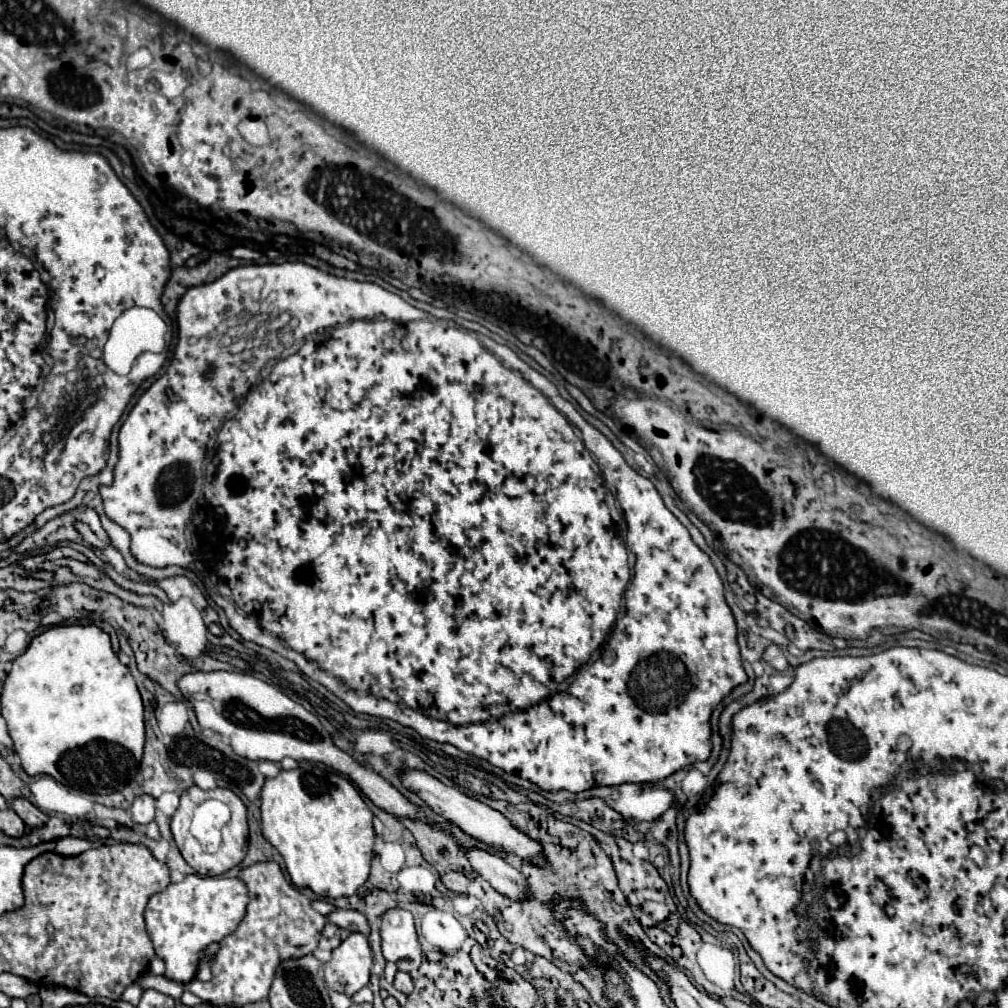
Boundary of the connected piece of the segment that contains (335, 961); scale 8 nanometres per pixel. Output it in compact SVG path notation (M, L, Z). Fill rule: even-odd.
M351 932L341 946L333 950L329 962L325 962L325 982L331 990L353 996L357 990L369 984L373 954L367 936Z

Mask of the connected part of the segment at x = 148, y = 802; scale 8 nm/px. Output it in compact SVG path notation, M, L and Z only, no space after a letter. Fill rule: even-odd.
M137 796L131 806L131 816L137 824L149 824L155 818L155 798L153 796Z

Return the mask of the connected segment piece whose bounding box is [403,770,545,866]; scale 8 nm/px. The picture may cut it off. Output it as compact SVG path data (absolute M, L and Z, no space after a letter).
M405 770L403 774L403 786L411 792L415 792L425 804L431 806L433 812L437 812L439 816L443 816L445 820L453 822L455 826L459 826L467 836L475 838L475 840L481 840L485 842L487 846L495 848L495 850L501 850L505 854L513 854L513 856L519 856L523 862L529 862L533 866L545 866L545 852L543 852L543 846L529 838L523 830L517 830L517 826L513 826L499 810L459 792L457 788L449 788L445 786L443 782L439 782L437 778L429 776L427 772L419 772L419 770Z

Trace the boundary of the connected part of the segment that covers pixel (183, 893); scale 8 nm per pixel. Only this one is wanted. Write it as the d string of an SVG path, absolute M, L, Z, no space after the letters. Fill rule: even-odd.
M199 874L185 876L183 882L169 884L163 892L151 896L145 908L145 924L157 956L165 960L165 976L181 984L191 982L203 948L211 942L221 942L237 928L245 916L247 902L247 888L239 878Z

